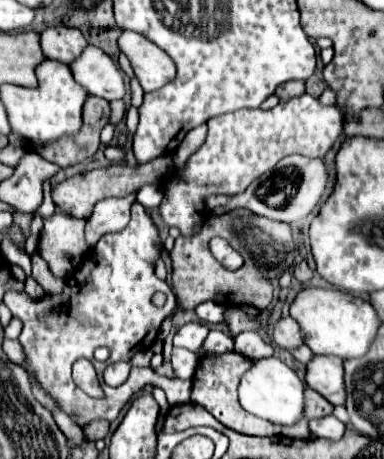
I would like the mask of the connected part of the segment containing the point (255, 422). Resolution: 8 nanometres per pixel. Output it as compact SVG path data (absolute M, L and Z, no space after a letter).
M231 351L225 353L221 357L203 357L197 365L197 371L193 375L193 391L191 391L191 403L197 403L201 407L205 407L217 421L221 421L225 427L239 431L243 435L285 435L291 439L309 439L309 427L307 427L307 419L301 419L295 425L275 425L269 423L265 419L259 419L251 413L247 413L241 405L239 405L239 397L237 397L237 385L239 385L239 377L243 377L243 373L253 365L251 359Z

